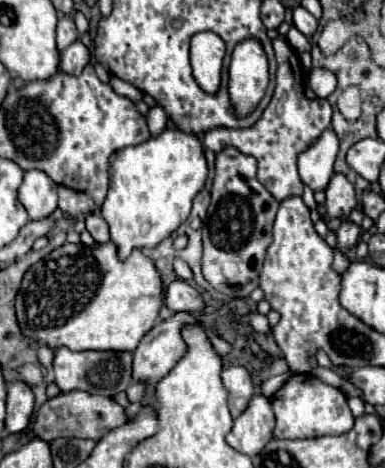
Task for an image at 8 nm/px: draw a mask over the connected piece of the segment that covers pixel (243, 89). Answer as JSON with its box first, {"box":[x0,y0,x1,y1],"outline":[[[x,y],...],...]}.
{"box":[229,41,267,117],"outline":[[[259,41],[239,43],[229,65],[229,101],[237,117],[247,117],[259,105],[267,83],[267,57]]]}

